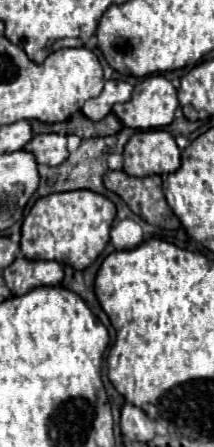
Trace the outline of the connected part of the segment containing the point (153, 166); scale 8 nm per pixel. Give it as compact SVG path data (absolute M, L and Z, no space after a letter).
M166 130L136 132L124 146L124 172L130 176L170 174L180 168L180 148Z

